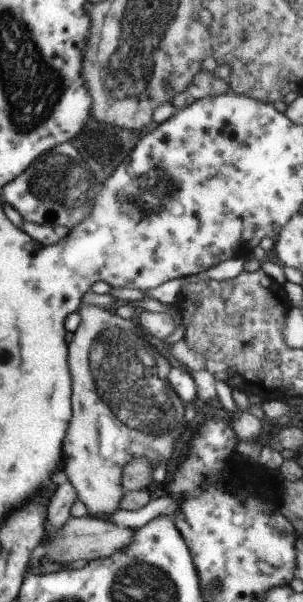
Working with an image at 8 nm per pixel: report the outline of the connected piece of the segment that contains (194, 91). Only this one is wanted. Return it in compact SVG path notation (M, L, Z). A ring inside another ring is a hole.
M201 71L199 75L194 77L192 84L185 88L180 95L177 95L175 99L170 100L170 103L178 111L193 104L196 100L225 94L225 92L227 92L227 84L223 79L214 77L210 72Z

